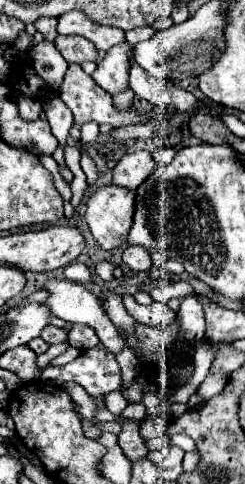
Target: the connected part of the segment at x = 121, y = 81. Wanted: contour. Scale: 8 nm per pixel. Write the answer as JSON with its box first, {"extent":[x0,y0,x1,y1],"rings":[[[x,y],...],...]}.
{"extent":[92,43,134,95],"rings":[[[130,43],[114,45],[104,59],[98,63],[92,77],[98,85],[102,85],[110,95],[122,91],[128,87],[128,73],[130,73],[130,59],[132,59],[134,47]]]}

